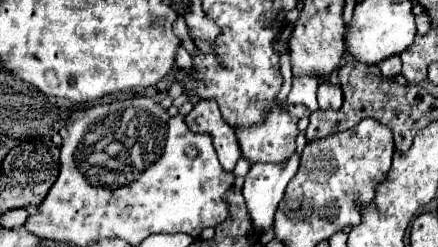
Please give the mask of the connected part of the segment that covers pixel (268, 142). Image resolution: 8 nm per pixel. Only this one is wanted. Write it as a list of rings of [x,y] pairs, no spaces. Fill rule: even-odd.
[[[274,102],[260,126],[236,130],[242,156],[250,162],[284,162],[296,150],[298,118],[292,118],[286,106]]]

